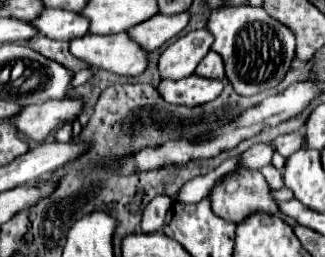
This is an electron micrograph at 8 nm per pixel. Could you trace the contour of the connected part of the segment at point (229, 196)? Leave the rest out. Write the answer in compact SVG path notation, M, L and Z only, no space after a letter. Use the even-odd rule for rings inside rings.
M230 172L210 192L212 210L216 216L242 224L254 212L268 212L282 216L270 196L270 186L260 172Z

